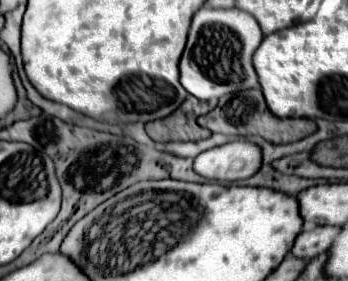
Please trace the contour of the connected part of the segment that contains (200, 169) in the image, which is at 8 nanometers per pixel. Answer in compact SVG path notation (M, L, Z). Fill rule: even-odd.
M234 140L196 156L194 170L208 180L244 180L262 166L262 150L248 140Z

